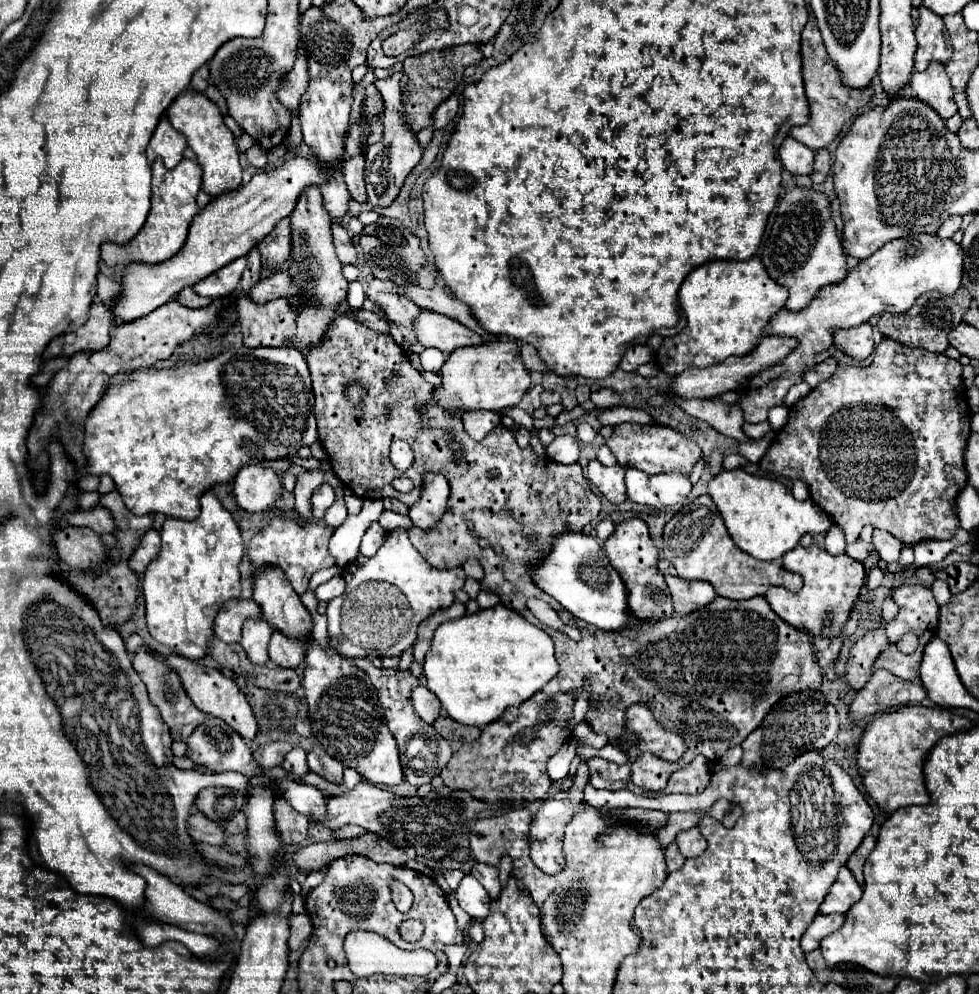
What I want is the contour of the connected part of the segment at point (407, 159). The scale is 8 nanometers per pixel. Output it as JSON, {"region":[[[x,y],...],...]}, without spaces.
{"region":[[[387,78],[387,80],[375,80],[377,90],[381,92],[385,100],[385,114],[383,114],[383,138],[381,142],[373,144],[365,152],[365,184],[367,184],[367,198],[373,206],[389,206],[395,196],[399,194],[407,174],[419,164],[423,148],[415,136],[415,132],[409,132],[405,128],[405,120],[401,120],[401,78]]]}

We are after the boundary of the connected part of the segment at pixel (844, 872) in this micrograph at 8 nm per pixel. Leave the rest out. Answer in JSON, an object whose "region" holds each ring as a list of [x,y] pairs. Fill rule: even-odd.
{"region":[[[841,866],[841,872],[837,876],[837,880],[833,882],[829,894],[825,896],[823,904],[821,904],[821,912],[823,914],[845,914],[859,898],[861,898],[863,890],[857,884],[857,880],[853,878],[853,874],[849,872],[847,866]]]}

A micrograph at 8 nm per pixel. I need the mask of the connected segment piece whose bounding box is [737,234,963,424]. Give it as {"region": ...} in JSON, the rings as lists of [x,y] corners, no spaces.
{"region":[[[937,234],[905,236],[881,246],[875,254],[861,260],[843,282],[821,288],[807,308],[799,312],[781,308],[765,326],[765,336],[781,334],[795,338],[797,346],[785,356],[783,362],[753,376],[751,386],[739,392],[737,404],[745,414],[745,422],[755,424],[767,420],[769,410],[785,402],[789,388],[801,382],[805,372],[817,366],[817,354],[833,346],[833,334],[837,330],[855,328],[883,312],[907,312],[921,294],[931,290],[953,294],[961,286],[961,274],[963,252],[953,240],[941,240]]]}

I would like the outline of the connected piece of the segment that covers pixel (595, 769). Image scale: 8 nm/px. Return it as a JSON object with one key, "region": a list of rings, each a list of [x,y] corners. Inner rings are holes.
{"region":[[[589,760],[587,766],[591,770],[589,782],[595,788],[605,788],[605,790],[629,790],[631,780],[629,780],[629,764],[625,766],[615,766],[607,760]]]}

